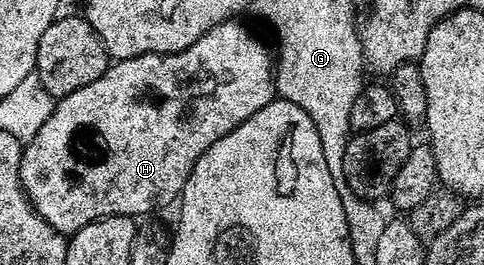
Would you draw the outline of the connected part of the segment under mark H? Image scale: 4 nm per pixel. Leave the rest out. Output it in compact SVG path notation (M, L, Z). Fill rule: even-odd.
M233 19L223 21L218 27L206 31L198 43L186 47L177 53L143 53L137 57L131 57L125 61L116 61L109 64L108 70L94 83L86 83L86 87L78 87L70 95L59 98L52 106L52 114L42 123L42 127L27 142L22 153L20 163L20 179L30 198L35 210L59 230L60 233L71 235L77 233L82 227L86 227L92 221L103 217L136 217L140 213L152 213L163 205L168 205L177 200L184 191L184 185L192 173L192 168L198 163L200 156L206 152L211 145L218 143L222 135L234 131L250 115L262 111L277 96L276 82L274 80L274 57L268 54L268 49L243 25L243 20Z

